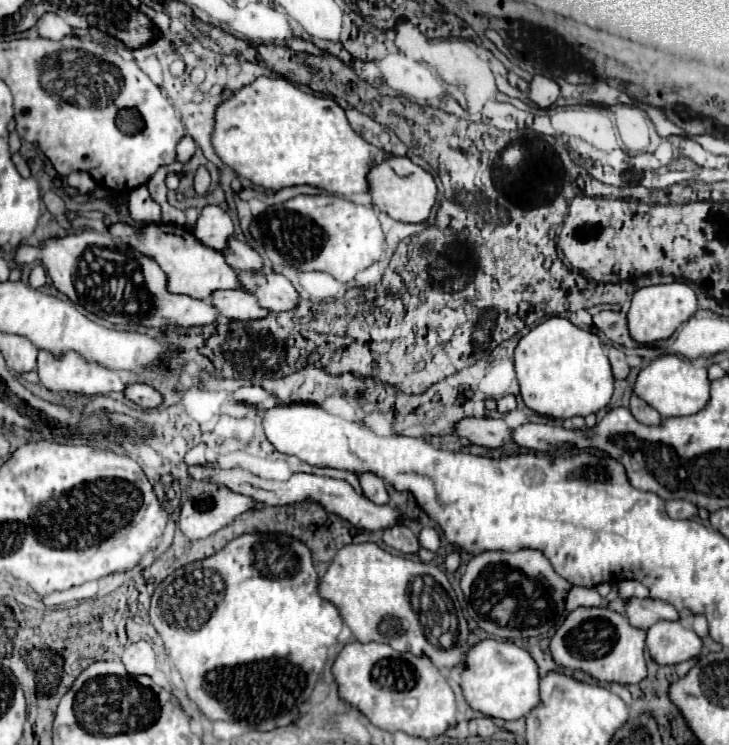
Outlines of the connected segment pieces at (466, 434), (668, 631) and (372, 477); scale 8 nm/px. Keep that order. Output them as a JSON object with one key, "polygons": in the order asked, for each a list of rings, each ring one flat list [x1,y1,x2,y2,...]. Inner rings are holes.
{"polygons":[[[462,418,456,422,456,434,460,438,470,440,470,444,486,446,486,448,500,448,504,442,510,440,510,428,504,424,502,418]],[[660,620,646,632,646,648,656,664,680,664,700,654,702,640,680,622]],[[360,474,358,476,362,492,368,500,372,500,374,504,386,504,388,502,388,492,386,492,386,484,382,482,380,476,376,474]]]}

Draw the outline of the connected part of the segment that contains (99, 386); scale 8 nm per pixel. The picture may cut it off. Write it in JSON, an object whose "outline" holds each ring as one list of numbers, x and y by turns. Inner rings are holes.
{"outline":[[50,352,38,354,38,376,50,392,76,392,84,396,122,392,124,384,116,372,106,372,98,364,86,364,82,356,66,352,62,362]]}

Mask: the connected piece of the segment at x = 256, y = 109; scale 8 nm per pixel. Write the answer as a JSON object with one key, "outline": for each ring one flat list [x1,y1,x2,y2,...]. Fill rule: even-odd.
{"outline":[[260,76,214,110,212,146,238,176,268,190,308,184,328,194,366,192,366,172,386,158,382,148,358,136,332,100,306,94,284,78]]}

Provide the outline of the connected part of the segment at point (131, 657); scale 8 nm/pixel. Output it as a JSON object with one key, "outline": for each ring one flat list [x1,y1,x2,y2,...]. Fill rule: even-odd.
{"outline":[[136,642,130,644,126,648,126,652,122,654,122,662,126,666,126,670,134,676,138,674,146,674,152,676,156,670,156,658,154,658,154,650,148,642]]}

